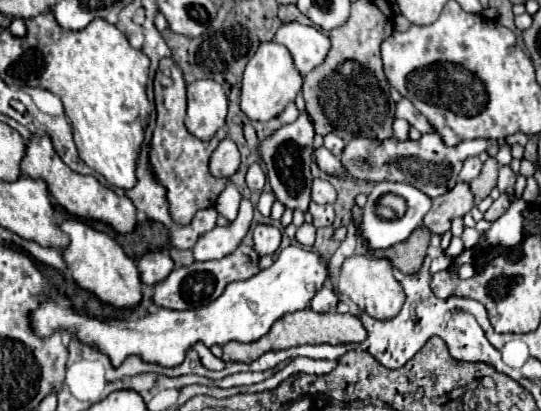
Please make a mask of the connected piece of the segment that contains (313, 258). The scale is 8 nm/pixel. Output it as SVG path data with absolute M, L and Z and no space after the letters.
M296 244L284 248L278 258L276 258L276 270L262 270L256 276L244 280L244 282L234 282L232 288L228 288L220 298L216 298L214 302L200 306L200 308L192 308L192 310L168 310L168 308L158 308L152 314L146 314L142 318L136 320L112 320L112 322L104 322L86 314L78 314L70 302L68 296L64 296L60 290L56 290L54 286L48 286L40 292L38 296L38 306L30 312L30 322L32 328L36 332L38 338L48 338L54 332L62 332L62 334L70 334L74 336L80 344L92 346L94 350L106 354L110 358L110 362L114 364L114 368L118 368L126 358L130 356L138 356L144 362L150 364L160 364L164 368L172 368L184 362L186 352L196 344L202 342L206 348L214 346L214 344L226 344L226 342L256 342L260 340L264 334L270 332L272 324L276 320L280 320L284 314L296 312L296 310L304 310L310 300L314 298L314 294L318 292L318 288L322 288L322 284L328 278L328 268L322 264L320 254L304 250Z

